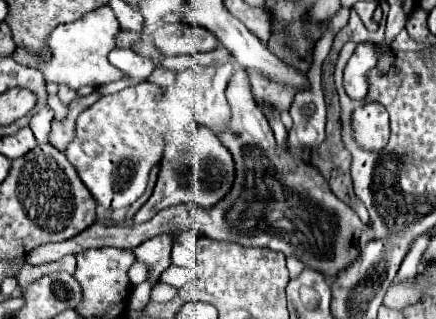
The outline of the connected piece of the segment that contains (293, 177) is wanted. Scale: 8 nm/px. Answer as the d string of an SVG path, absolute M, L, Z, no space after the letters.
M241 67L235 71L235 75L231 77L231 81L227 85L227 101L231 107L231 123L227 125L227 131L219 131L219 139L235 157L235 173L237 175L235 175L233 189L229 191L229 195L223 201L219 201L211 209L201 209L193 203L175 205L171 209L159 211L153 219L149 219L145 223L129 225L129 227L123 227L123 225L105 227L105 225L93 223L91 227L87 227L87 231L75 235L75 239L67 239L61 243L47 243L47 245L37 247L35 251L31 251L27 255L27 263L31 263L31 265L51 263L51 261L61 259L63 255L77 255L77 253L81 253L85 249L93 249L93 247L95 249L99 249L99 247L135 249L139 243L155 237L155 235L161 235L161 233L197 231L197 233L203 233L211 239L233 241L233 243L239 243L243 247L267 247L273 251L281 251L285 255L293 255L293 257L301 259L307 267L317 269L327 277L337 277L343 269L347 269L359 257L359 237L367 229L365 223L361 223L361 219L357 217L357 213L351 207L347 207L343 201L339 201L333 195L327 179L323 179L323 175L317 167L305 165L305 163L303 165L295 163L293 157L285 149L279 149L275 145L273 131L253 101L251 87L249 87L249 75Z

